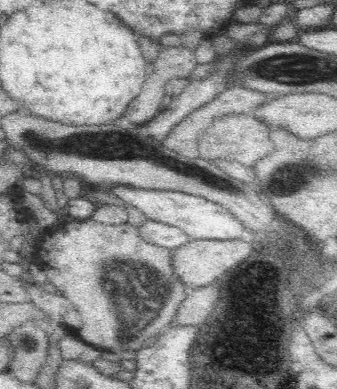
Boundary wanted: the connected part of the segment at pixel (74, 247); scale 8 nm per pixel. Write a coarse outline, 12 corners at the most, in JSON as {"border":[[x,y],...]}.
{"border":[[124,221],[55,223],[39,266],[99,349],[137,351],[189,290]]}

